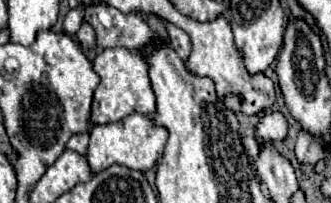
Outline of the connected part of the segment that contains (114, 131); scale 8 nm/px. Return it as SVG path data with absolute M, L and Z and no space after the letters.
M133 113L115 123L95 125L89 135L91 135L91 141L89 141L87 161L89 161L93 173L99 173L113 163L119 163L119 165L125 165L125 167L131 167L137 171L147 171L161 159L169 131L167 131L167 127L157 125L149 115Z

